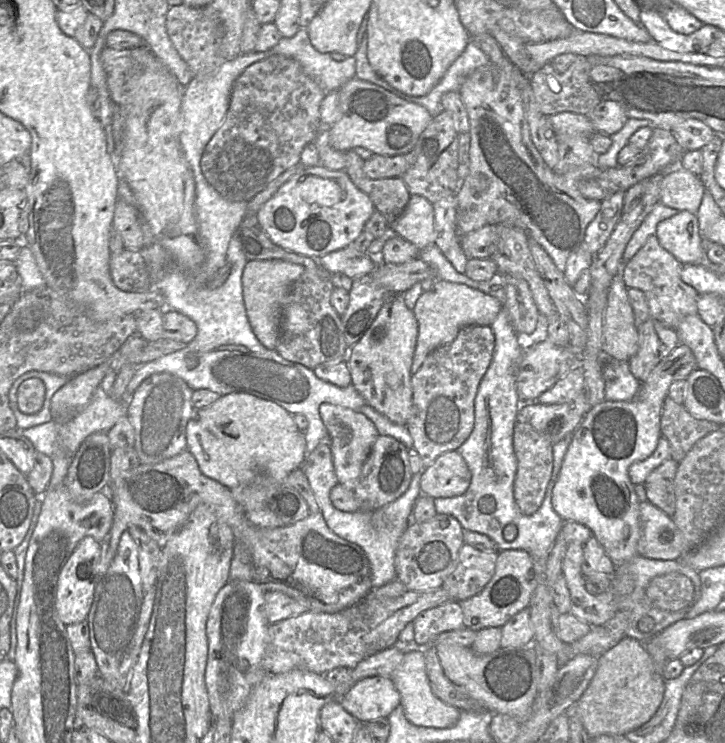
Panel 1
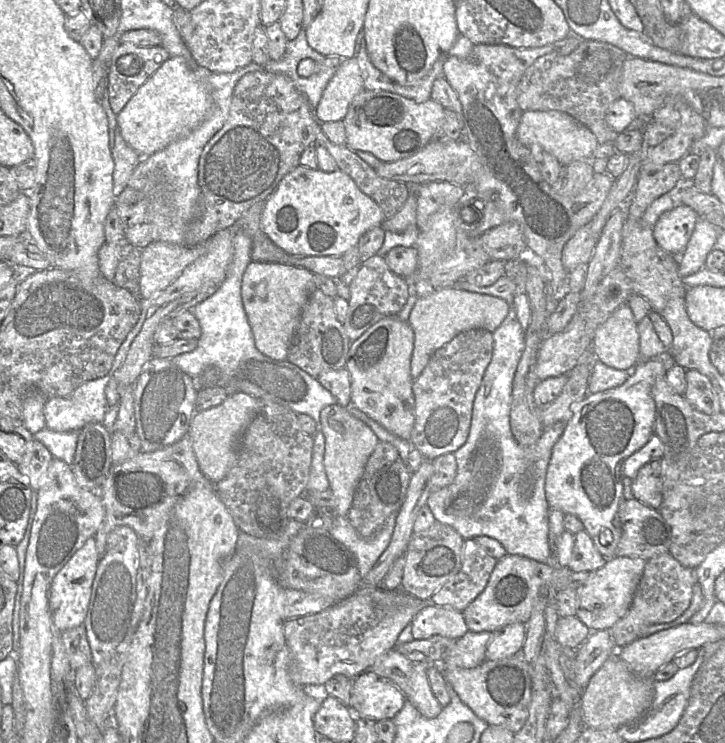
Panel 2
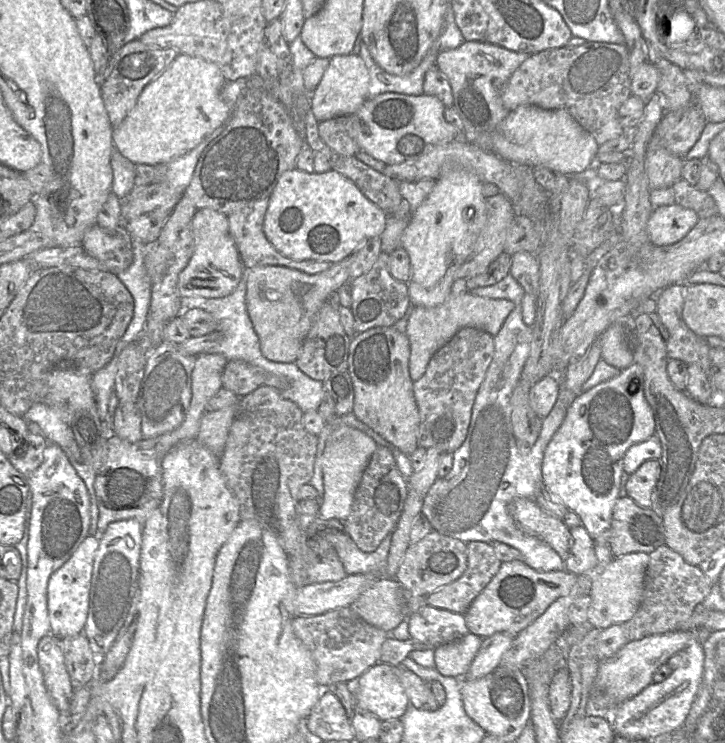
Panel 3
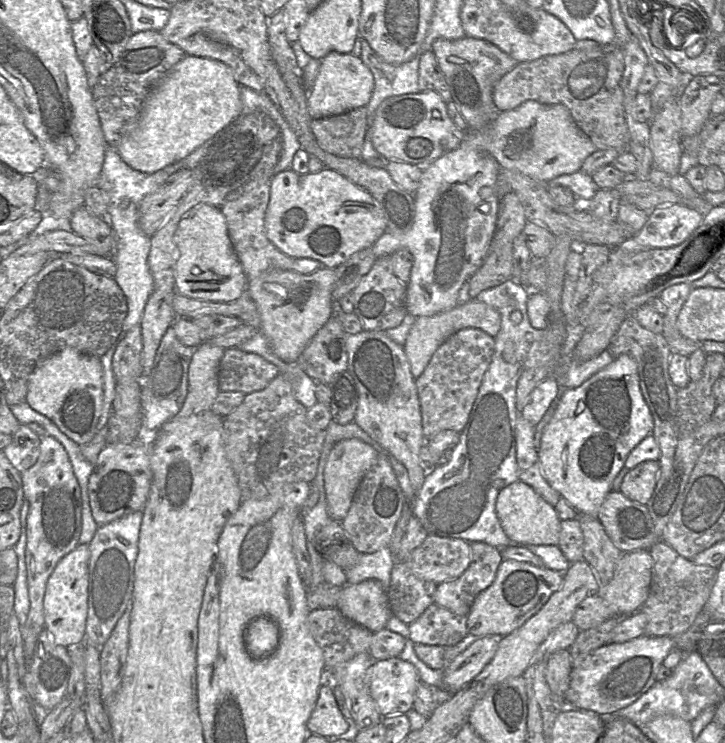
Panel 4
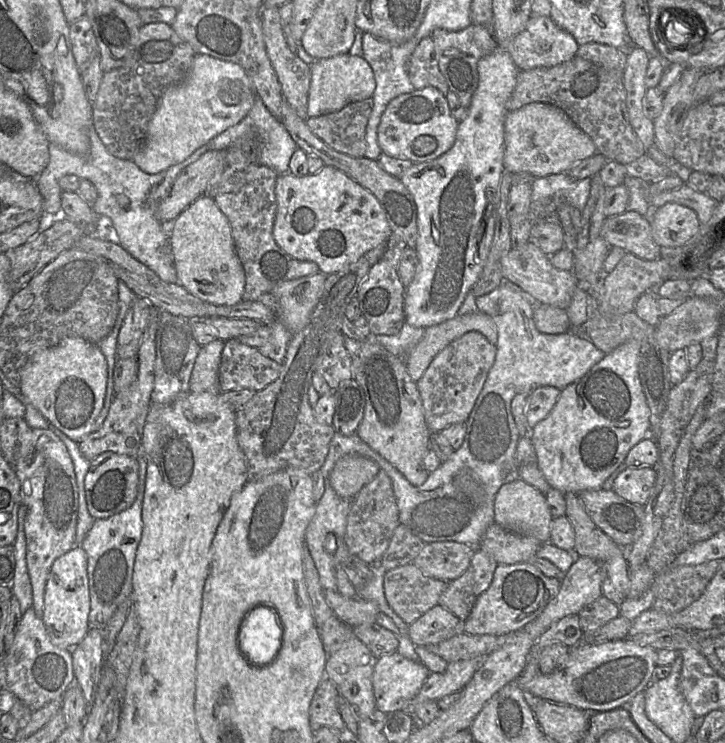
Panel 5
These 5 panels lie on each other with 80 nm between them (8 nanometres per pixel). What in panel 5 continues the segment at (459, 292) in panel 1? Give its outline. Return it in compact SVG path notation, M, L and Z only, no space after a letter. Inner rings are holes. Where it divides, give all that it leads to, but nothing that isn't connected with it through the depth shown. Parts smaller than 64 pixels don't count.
M481 311L456 315L452 319L425 328L421 340L403 357L411 379L417 382L440 351L469 331L482 333L496 346L497 326L491 316Z

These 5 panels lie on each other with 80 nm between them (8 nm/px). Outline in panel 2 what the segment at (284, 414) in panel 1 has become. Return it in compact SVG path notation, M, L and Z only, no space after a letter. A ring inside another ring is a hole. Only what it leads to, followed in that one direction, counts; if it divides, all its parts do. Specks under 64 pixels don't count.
M244 392L230 393L220 404L204 411L195 411L189 426L194 453L200 471L212 483L222 481L235 465L241 438L256 414L262 401Z

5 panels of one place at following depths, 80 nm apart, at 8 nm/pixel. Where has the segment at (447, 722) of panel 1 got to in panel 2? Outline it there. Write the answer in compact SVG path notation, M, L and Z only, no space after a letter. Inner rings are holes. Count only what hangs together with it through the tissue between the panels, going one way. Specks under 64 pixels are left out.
M431 662L413 663L413 671L409 682L409 694L406 695L410 701L426 718L435 718L442 711L443 706L435 698L427 676L427 669Z

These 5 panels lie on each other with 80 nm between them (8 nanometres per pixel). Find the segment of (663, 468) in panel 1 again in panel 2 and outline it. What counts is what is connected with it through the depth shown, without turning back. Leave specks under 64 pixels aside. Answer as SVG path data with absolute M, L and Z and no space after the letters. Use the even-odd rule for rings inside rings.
M661 460L642 466L632 479L631 488L635 499L658 510L663 502Z

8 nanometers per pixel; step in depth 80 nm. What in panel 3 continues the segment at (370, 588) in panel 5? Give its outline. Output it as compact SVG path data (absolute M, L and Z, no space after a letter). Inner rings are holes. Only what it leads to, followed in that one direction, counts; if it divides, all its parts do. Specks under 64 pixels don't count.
M327 530L321 536L336 550L347 575L377 574L386 576L391 533L373 552L362 551L345 531Z

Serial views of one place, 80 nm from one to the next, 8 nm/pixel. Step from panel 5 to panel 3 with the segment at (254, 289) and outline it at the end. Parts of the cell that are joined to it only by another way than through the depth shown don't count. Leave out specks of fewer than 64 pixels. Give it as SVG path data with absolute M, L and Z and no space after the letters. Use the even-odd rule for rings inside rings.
M270 197L261 198L242 207L241 209L236 209L227 216L230 233L235 241L244 267L250 269L257 266L280 265L300 270L308 274L318 274L331 267L332 263L326 261L296 260L289 258L275 248L264 232L264 220L269 201Z

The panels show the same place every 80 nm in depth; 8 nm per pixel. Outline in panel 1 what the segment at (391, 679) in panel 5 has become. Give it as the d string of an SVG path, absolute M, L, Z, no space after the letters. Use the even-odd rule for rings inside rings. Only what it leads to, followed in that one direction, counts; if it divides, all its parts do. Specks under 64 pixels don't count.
M371 676L354 683L340 703L358 722L366 723L387 718L401 705L401 697L391 678Z

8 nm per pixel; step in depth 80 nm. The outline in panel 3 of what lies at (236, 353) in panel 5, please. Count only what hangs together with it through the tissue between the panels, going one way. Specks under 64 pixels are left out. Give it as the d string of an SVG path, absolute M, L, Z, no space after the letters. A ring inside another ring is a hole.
M242 360L227 361L222 374L222 387L238 397L247 395L264 385L265 372Z

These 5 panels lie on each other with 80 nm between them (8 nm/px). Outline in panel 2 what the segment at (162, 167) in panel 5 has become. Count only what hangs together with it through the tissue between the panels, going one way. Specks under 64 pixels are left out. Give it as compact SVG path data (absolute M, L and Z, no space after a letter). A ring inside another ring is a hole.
M180 56L169 57L162 66L137 90L134 96L129 100L123 110L117 116L117 129L120 131L125 142L135 150L140 157L149 157L163 149L165 149L169 144L177 140L178 138L186 135L191 130L196 128L209 114L211 108L211 95L208 91L208 86L204 80L203 72L210 71L193 71L191 70L185 58Z

